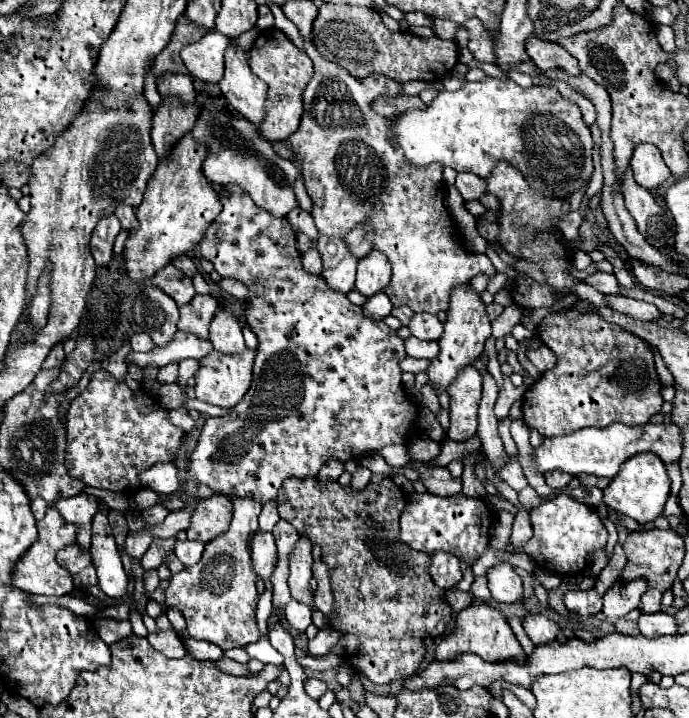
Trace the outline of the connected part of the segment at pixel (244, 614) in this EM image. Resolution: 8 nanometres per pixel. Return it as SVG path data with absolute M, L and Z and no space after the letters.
M230 495L230 501L234 505L230 529L206 545L204 555L196 565L172 575L170 587L166 589L166 605L178 607L184 613L188 633L194 639L216 643L224 651L232 647L246 647L260 639L256 625L258 591L250 559L250 539L258 529L262 505L254 499L242 499L236 495Z

